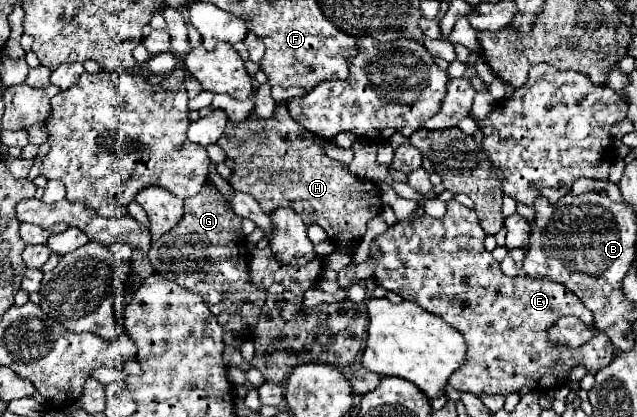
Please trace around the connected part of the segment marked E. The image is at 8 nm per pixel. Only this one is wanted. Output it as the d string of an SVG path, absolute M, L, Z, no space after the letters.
M455 199L447 203L447 213L441 219L433 219L429 215L409 215L409 219L389 227L383 235L375 237L371 243L371 257L375 259L375 281L387 291L401 295L405 301L415 301L423 309L433 315L439 315L443 321L453 325L467 341L467 363L451 375L451 387L461 393L473 393L477 397L483 395L509 395L519 393L523 387L529 387L537 393L549 393L563 383L567 383L569 371L575 365L585 365L589 373L597 373L613 361L615 347L609 343L607 335L597 333L583 347L569 349L565 345L555 345L547 341L547 329L557 323L563 315L573 315L583 323L591 325L593 313L581 303L577 295L573 295L565 285L559 285L549 279L533 279L533 277L507 277L499 269L499 263L493 259L489 251L485 251L485 231L481 229L479 217L475 211L463 207Z

